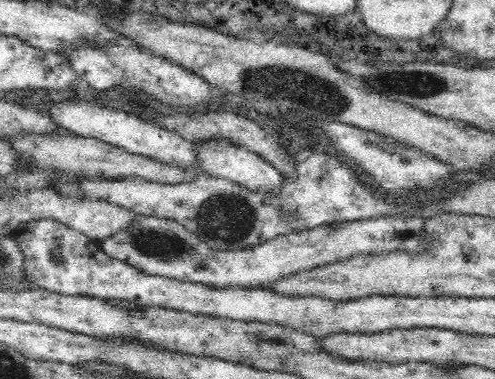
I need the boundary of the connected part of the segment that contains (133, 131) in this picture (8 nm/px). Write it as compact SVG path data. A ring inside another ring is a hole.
M80 103L80 105L62 105L50 109L52 117L60 123L60 127L66 128L70 134L82 137L94 137L98 141L104 141L127 151L141 155L142 157L155 158L162 161L163 165L174 165L177 169L199 168L200 156L197 155L197 144L182 139L172 130L156 127L156 124L146 123L142 117L138 119L136 114L126 115L110 109L102 109L92 103Z

